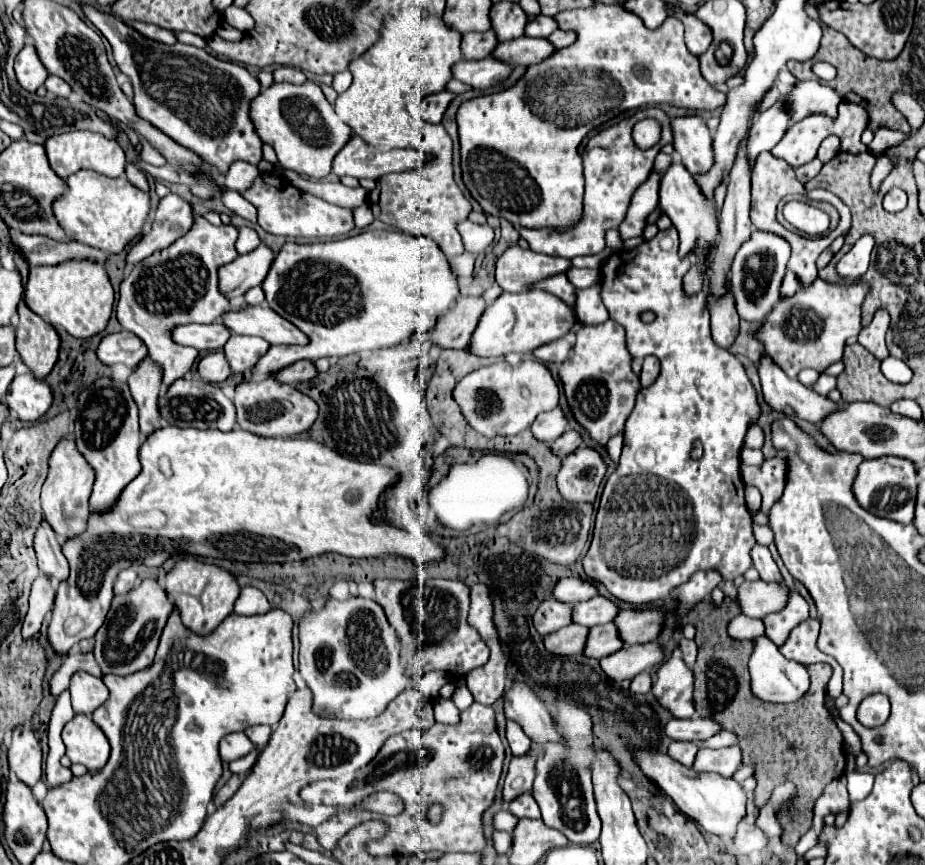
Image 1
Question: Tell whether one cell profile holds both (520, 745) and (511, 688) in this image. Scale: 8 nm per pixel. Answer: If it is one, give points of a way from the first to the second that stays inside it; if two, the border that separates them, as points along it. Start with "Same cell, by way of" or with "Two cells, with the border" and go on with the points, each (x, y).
Two cells, with the border (507, 720), (512, 720), (513, 722), (516, 722), (517, 726), (520, 726), (521, 730), (524, 730), (524, 733), (533, 741), (533, 744)

